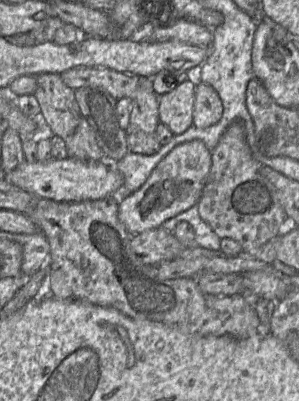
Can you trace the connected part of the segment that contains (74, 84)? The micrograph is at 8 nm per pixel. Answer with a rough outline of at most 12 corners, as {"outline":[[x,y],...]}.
{"outline":[[97,67],[62,72],[73,90],[99,87],[116,100],[131,99],[140,78]]}

